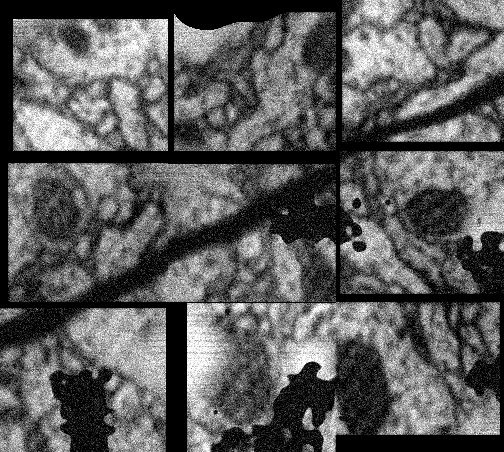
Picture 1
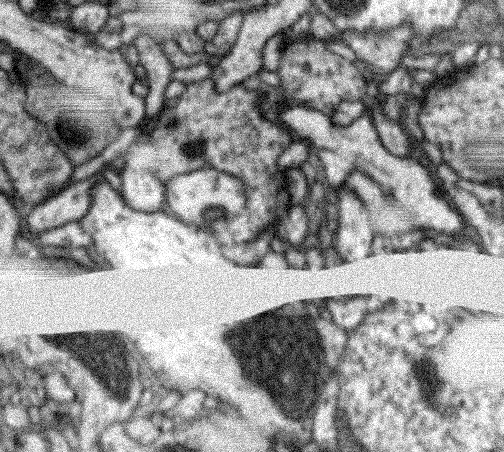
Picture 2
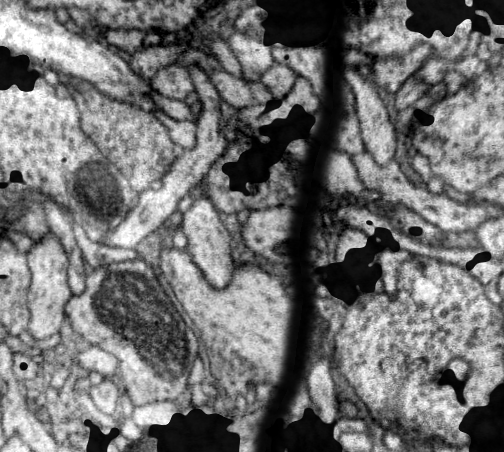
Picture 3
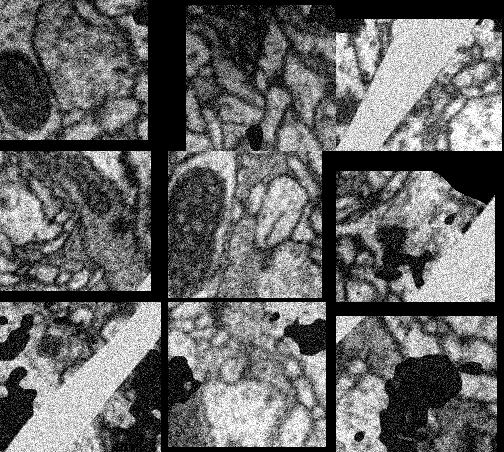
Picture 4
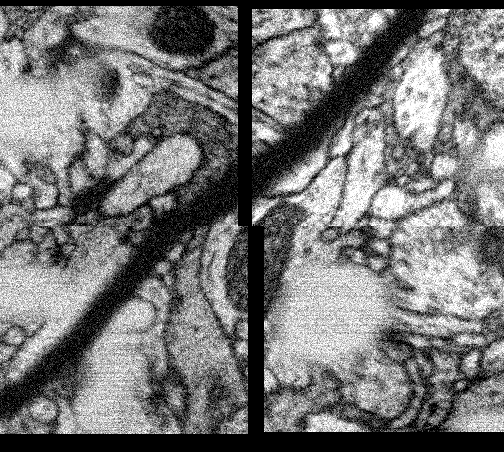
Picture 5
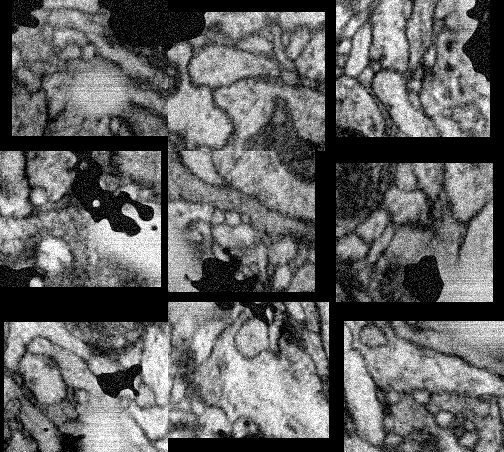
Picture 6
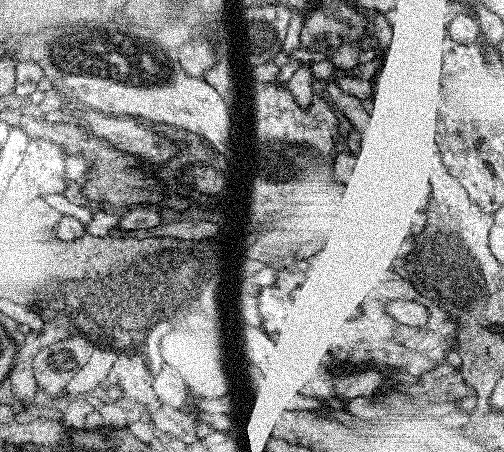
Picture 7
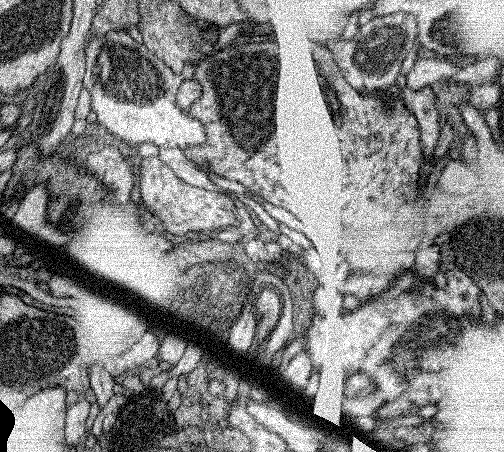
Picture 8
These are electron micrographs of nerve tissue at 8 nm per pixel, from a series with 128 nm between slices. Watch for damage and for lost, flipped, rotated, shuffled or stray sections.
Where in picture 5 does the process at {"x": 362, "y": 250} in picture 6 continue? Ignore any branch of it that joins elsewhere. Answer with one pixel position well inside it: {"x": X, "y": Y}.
{"x": 242, "y": 350}

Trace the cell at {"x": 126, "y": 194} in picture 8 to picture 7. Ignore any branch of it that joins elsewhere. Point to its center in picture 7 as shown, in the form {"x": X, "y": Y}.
{"x": 122, "y": 132}

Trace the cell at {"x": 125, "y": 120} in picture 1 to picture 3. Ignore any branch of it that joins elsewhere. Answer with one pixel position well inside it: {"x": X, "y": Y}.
{"x": 155, "y": 207}

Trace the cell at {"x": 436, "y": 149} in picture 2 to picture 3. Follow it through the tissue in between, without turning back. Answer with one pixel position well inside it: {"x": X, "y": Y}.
{"x": 421, "y": 165}

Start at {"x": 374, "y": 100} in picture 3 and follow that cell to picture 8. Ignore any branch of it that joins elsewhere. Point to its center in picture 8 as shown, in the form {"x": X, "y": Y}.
{"x": 188, "y": 93}

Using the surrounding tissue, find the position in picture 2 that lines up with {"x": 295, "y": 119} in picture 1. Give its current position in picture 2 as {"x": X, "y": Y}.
{"x": 314, "y": 16}

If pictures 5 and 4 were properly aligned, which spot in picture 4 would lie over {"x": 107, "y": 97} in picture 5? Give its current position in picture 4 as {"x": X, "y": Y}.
{"x": 210, "y": 206}

